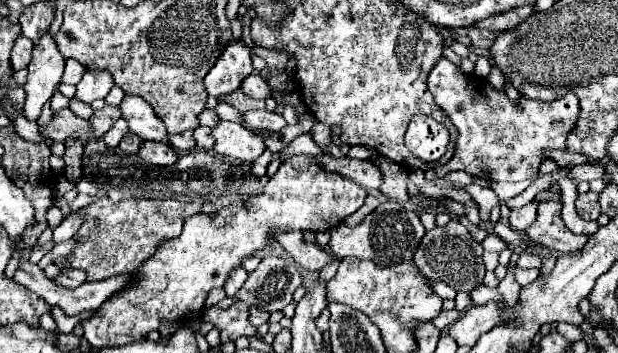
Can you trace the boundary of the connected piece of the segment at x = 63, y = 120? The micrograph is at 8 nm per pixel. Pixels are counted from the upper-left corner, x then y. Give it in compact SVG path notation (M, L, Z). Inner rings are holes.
M64 109L60 115L54 115L54 121L46 129L40 129L40 133L44 137L50 137L60 143L78 139L82 145L86 145L88 141L96 139L96 135L90 127L92 127L92 123L88 119L80 119L80 117L72 115L70 109Z

